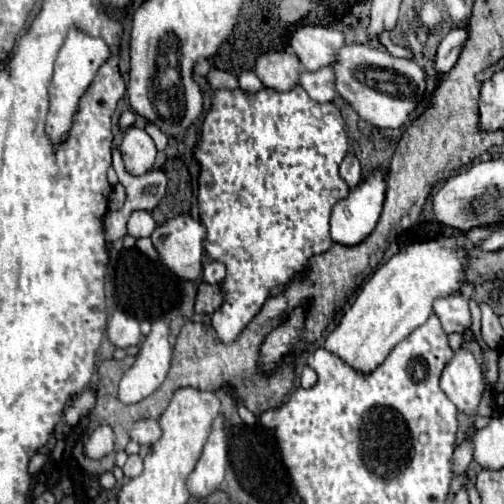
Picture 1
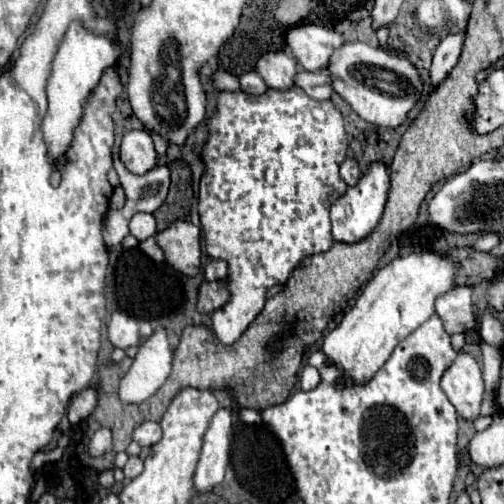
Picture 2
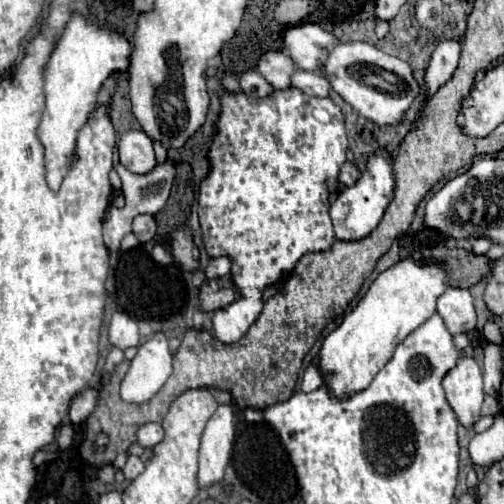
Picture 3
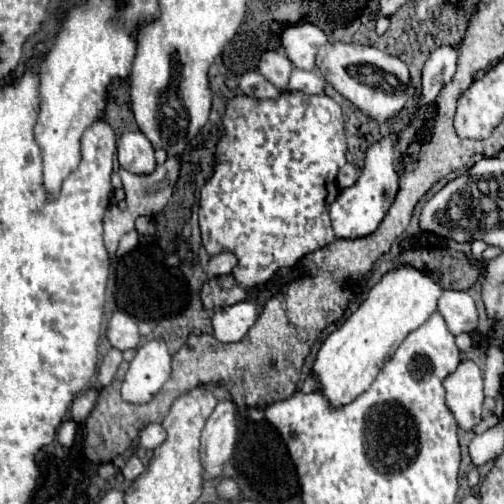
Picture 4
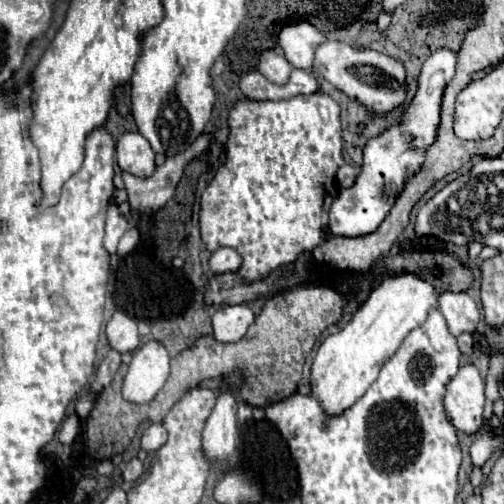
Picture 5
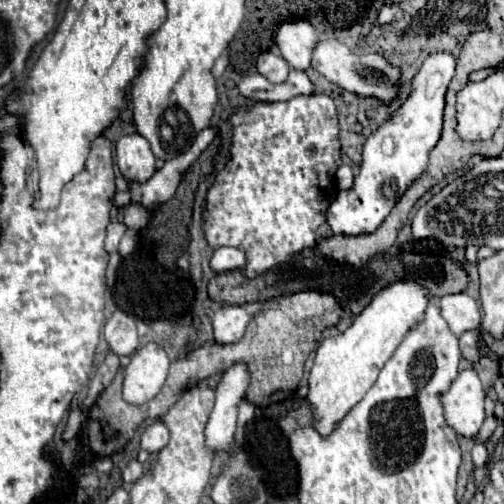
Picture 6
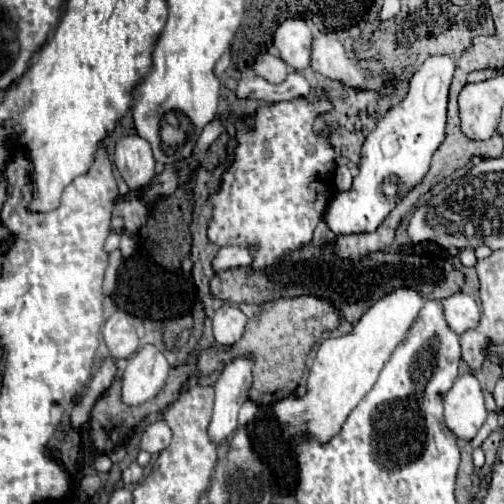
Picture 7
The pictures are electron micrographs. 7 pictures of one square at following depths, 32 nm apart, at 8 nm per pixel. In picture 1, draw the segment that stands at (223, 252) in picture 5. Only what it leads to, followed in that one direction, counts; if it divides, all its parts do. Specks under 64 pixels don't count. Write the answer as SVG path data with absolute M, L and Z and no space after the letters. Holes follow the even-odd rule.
M206 262L204 264L204 274L202 274L204 282L218 284L224 280L224 276L226 276L226 266L222 262Z

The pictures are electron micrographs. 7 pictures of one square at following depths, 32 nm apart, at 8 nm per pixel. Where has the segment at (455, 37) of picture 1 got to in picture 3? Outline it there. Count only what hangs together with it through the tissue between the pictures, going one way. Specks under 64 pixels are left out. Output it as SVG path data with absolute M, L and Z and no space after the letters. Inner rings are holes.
M446 40L436 46L424 72L428 98L432 98L440 90L440 86L444 86L452 78L458 64L458 56L460 56L460 40Z

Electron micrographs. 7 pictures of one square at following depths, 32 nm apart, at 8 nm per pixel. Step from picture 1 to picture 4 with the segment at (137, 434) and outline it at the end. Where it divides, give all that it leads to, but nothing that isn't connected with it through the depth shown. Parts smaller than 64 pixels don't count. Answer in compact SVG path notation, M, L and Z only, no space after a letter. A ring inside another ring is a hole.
M148 424L140 434L140 446L146 450L158 448L164 440L166 440L166 432L164 432L162 424Z

